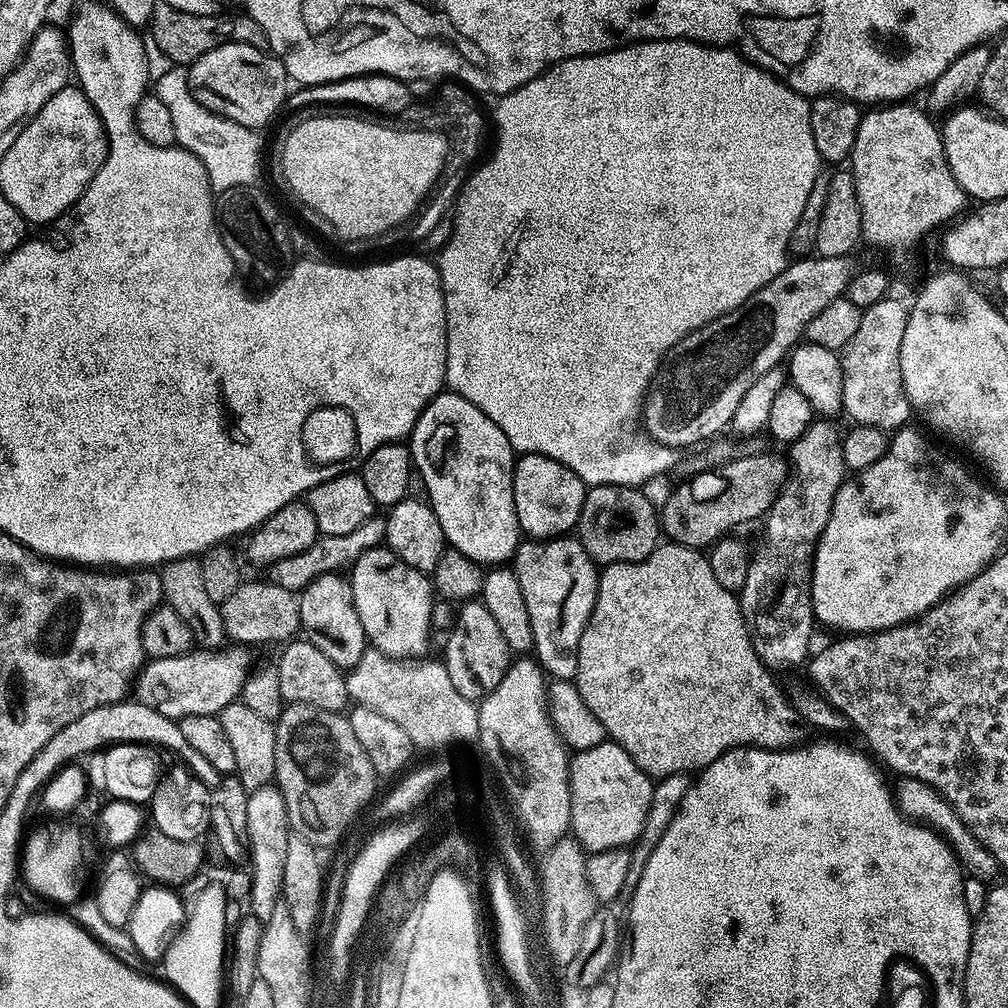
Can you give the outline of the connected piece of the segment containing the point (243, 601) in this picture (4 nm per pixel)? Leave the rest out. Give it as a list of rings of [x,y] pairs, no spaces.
[[[267,579],[241,582],[238,590],[230,594],[220,605],[220,624],[225,637],[240,646],[252,644],[276,644],[287,642],[301,631],[300,601],[297,593],[282,590],[282,586]]]

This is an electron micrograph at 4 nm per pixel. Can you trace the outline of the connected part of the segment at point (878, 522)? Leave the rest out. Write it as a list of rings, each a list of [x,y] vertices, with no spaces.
[[[905,426],[902,428],[897,428],[895,432],[891,433],[890,439],[888,441],[888,449],[886,454],[874,462],[874,466],[870,466],[866,470],[855,473],[851,478],[845,479],[844,484],[838,490],[838,494],[834,498],[834,506],[830,510],[830,522],[826,522],[826,530],[822,530],[820,535],[820,541],[816,544],[816,555],[812,558],[812,615],[817,621],[820,620],[824,624],[830,624],[836,628],[841,628],[839,631],[844,634],[880,634],[883,633],[883,628],[885,630],[891,630],[894,626],[899,624],[905,624],[908,620],[915,620],[916,617],[920,616],[926,609],[933,608],[938,601],[943,600],[949,592],[960,587],[961,584],[966,583],[968,580],[973,580],[975,576],[980,573],[983,568],[987,568],[989,564],[992,563],[994,557],[997,555],[998,547],[996,548],[996,535],[1000,532],[1000,526],[1004,522],[1004,504],[1000,501],[1001,493],[999,491],[993,490],[987,483],[983,484],[980,480],[975,480],[962,465],[956,460],[951,460],[946,453],[940,448],[935,448],[926,437],[920,432],[915,432],[912,426]]]

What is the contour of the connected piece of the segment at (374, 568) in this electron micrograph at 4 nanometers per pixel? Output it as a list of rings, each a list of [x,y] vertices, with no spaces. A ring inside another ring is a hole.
[[[386,546],[371,548],[350,569],[354,606],[362,618],[367,643],[375,651],[405,662],[420,658],[428,648],[434,589],[425,573],[406,566]]]

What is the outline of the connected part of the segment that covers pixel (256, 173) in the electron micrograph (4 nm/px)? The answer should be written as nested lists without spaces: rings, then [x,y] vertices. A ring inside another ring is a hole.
[[[168,66],[157,80],[155,77],[154,95],[162,100],[170,112],[176,135],[175,143],[199,158],[213,189],[242,188],[257,183],[256,179],[260,176],[259,131],[228,120],[199,104],[191,94],[188,74],[183,67]]]

